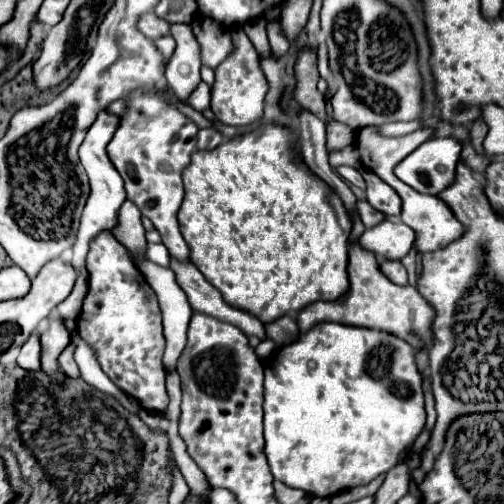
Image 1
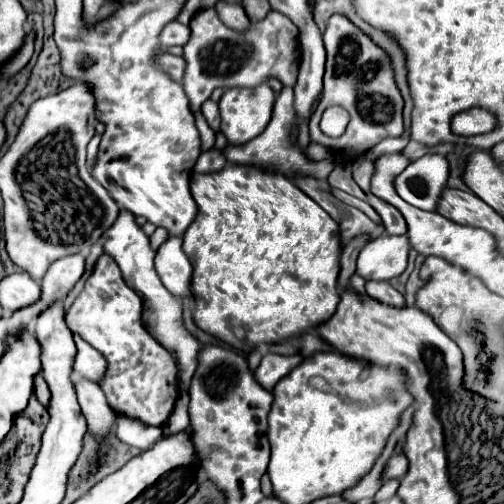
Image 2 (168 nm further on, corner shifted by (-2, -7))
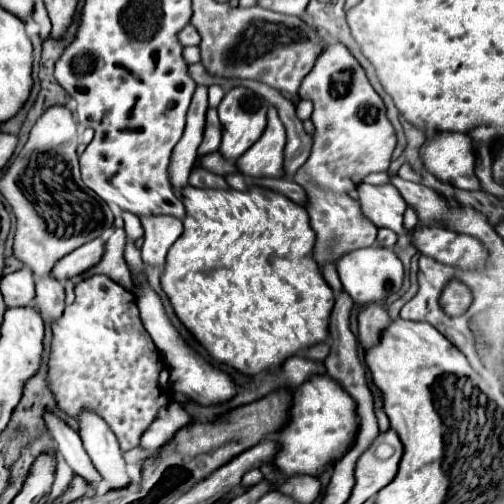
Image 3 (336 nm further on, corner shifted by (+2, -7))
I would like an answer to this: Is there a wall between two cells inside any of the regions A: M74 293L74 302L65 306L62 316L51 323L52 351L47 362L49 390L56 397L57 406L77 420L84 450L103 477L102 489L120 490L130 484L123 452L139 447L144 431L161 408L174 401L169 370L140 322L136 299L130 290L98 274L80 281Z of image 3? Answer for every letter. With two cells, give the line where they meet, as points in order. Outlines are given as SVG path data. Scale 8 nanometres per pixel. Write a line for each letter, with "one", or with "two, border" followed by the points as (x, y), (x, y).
A: two, border (75, 418), (84, 407), (92, 409), (115, 435), (119, 443), (119, 449), (122, 452)

